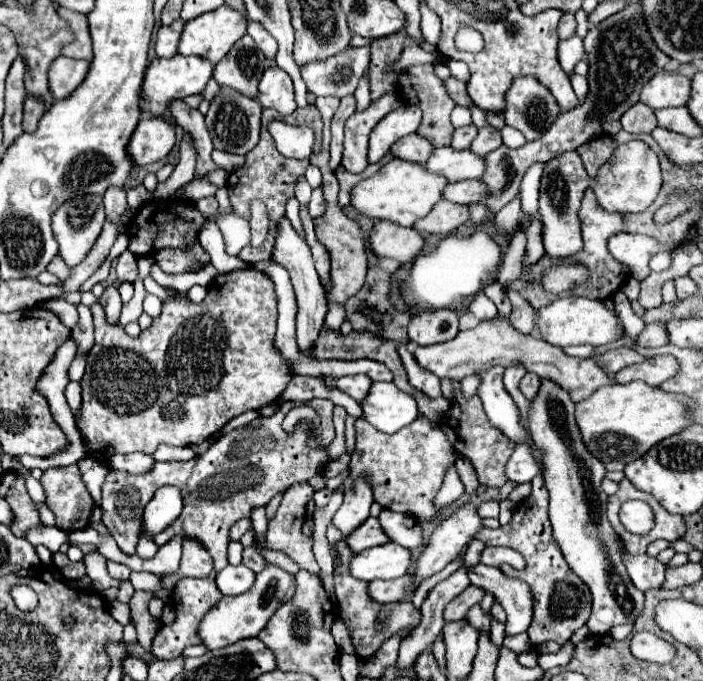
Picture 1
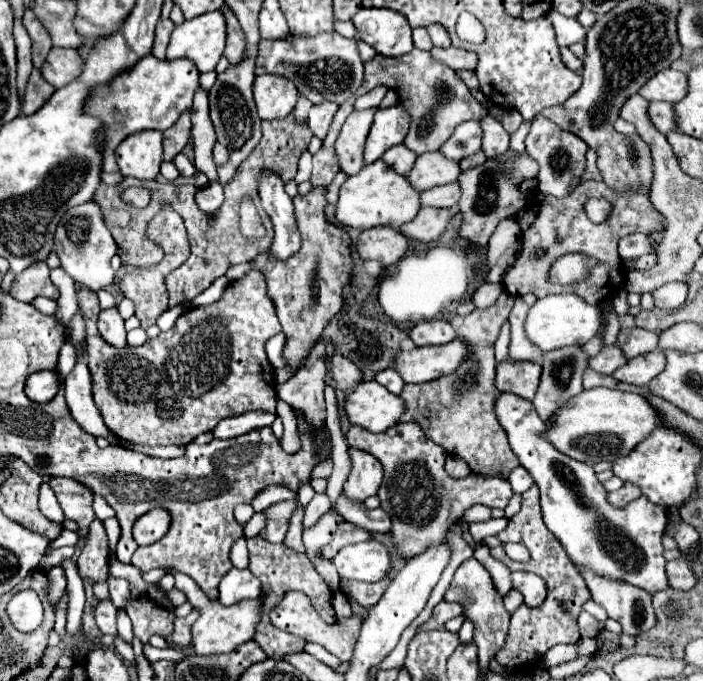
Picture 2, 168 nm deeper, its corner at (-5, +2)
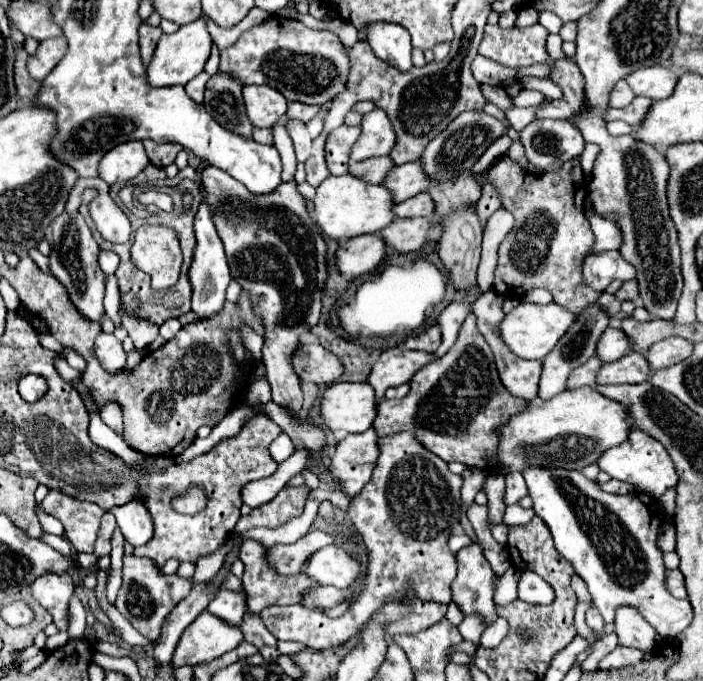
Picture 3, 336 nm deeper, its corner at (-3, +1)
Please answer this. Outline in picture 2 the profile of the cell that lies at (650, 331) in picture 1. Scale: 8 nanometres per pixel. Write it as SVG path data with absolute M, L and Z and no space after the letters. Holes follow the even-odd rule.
M622 328L618 332L616 346L626 354L626 358L634 358L640 354L648 354L658 346L658 334L644 328Z

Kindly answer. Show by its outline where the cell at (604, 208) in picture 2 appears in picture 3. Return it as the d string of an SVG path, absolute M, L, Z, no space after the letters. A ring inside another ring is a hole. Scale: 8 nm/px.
M588 205L586 217L588 217L590 227L594 231L594 237L596 237L592 253L618 249L622 245L622 229L620 229L620 225L614 219L600 215L592 205Z

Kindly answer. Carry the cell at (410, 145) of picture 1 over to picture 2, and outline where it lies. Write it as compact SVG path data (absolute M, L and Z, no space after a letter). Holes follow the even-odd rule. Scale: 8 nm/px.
M398 144L390 150L386 150L386 154L382 154L382 160L388 164L388 166L394 166L396 174L402 174L406 176L410 172L410 168L414 166L414 160L416 160L416 154L412 150L408 150L404 144Z

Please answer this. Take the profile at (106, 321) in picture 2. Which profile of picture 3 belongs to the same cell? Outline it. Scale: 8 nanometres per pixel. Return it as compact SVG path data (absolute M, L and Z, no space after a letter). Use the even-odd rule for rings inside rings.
M100 331L100 335L96 337L94 351L96 351L100 365L110 373L116 373L126 365L126 351L122 343L114 337L114 333Z

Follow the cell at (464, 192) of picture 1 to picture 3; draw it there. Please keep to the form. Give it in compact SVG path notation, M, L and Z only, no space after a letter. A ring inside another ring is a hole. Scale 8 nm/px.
M418 193L396 205L396 217L432 217L436 203L428 193Z

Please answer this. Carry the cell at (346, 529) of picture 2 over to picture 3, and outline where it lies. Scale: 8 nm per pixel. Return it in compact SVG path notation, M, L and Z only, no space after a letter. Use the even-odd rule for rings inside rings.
M312 529L308 535L304 535L300 541L292 545L274 545L270 549L268 561L274 563L274 569L282 575L294 575L302 573L308 559L322 547L328 547L334 543L334 535L322 529Z

